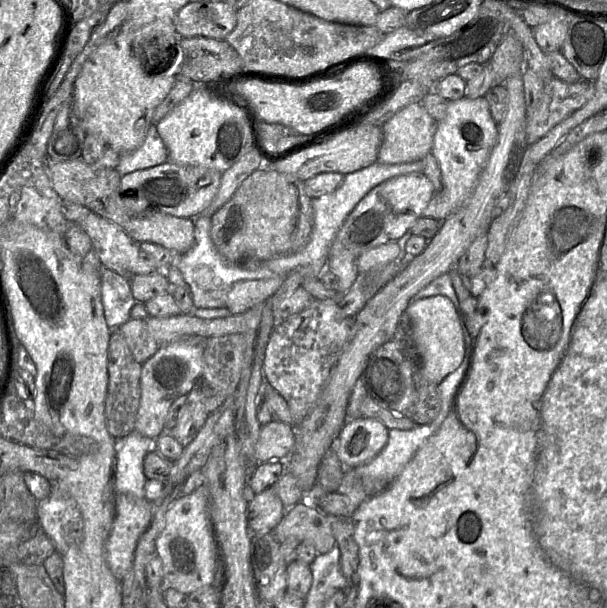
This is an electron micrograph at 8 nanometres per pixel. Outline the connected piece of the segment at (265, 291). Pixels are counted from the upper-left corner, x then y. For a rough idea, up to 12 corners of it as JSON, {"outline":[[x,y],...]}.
{"outline":[[282,277],[236,282],[225,308],[240,315],[271,297]]}

